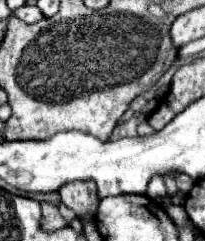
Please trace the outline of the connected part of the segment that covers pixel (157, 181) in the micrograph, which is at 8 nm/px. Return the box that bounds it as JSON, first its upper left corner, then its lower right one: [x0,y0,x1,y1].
[146,176,170,198]

